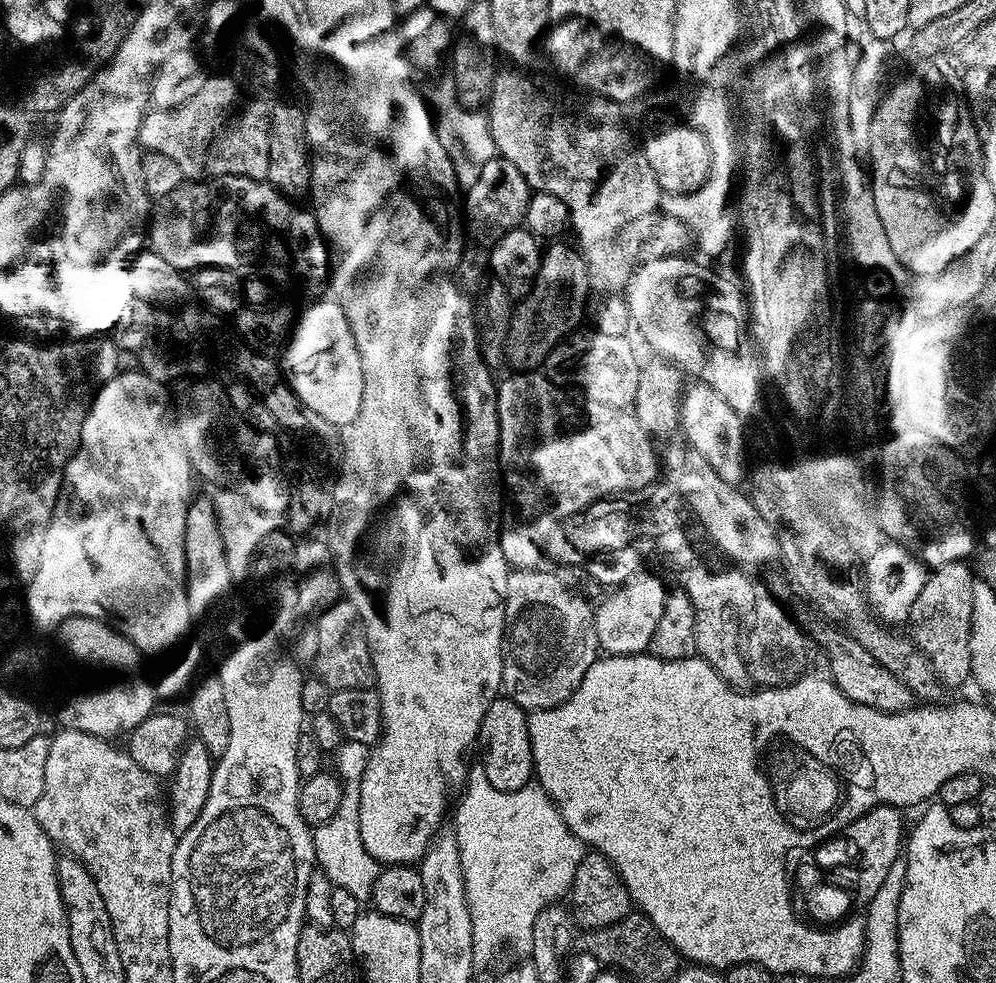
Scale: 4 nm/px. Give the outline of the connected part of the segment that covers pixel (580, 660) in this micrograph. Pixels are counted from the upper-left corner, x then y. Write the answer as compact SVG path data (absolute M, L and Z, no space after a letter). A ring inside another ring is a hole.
M534 568L509 571L504 599L506 643L502 688L525 710L556 708L569 700L600 652L593 605L571 592L554 573L544 571Z

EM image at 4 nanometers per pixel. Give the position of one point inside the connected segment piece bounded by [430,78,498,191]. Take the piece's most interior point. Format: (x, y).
(464, 131)

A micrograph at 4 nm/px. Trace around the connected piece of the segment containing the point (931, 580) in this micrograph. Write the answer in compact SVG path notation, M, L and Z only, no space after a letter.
M959 560L931 569L926 586L922 586L922 594L918 594L918 598L914 598L914 606L910 606L906 621L912 641L918 650L922 650L930 662L930 670L934 670L934 674L948 690L969 683L972 675L970 630L974 610L974 572L968 566L965 561Z

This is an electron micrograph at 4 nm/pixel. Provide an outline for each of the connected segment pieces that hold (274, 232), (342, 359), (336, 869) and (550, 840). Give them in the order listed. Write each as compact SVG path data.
M217 176L215 178L205 178L199 182L185 182L178 190L170 194L159 197L155 201L150 212L150 232L152 228L152 242L150 248L161 255L167 262L179 270L195 270L206 266L222 266L229 268L237 274L259 274L269 281L280 284L293 284L296 288L301 288L304 292L316 292L320 287L327 285L330 280L330 253L324 237L320 234L320 227L315 215L307 207L299 208L299 203L293 202L289 197L277 192L271 184L262 180L251 180L245 176Z
M327 299L314 301L301 316L299 313L286 340L282 371L294 394L321 416L325 425L347 426L362 410L362 358L358 358L358 346L342 306Z
M345 740L336 747L334 759L334 771L340 778L340 785L344 787L342 802L334 813L334 818L322 826L318 826L312 833L316 862L319 871L326 878L330 878L333 888L347 890L354 894L361 902L367 901L374 890L374 882L381 870L381 863L370 854L366 854L366 846L362 846L362 830L358 822L358 810L360 809L360 787L362 786L362 774L368 769L370 755L369 745L353 740Z
M479 766L469 767L466 772L466 779L463 781L462 789L464 788L464 793L460 796L460 801L455 801L454 804L454 812L456 808L456 825L454 825L454 831L456 833L456 841L458 842L458 848L460 850L460 857L462 858L462 874L464 875L464 881L466 882L466 898L468 899L468 909L470 910L470 926L474 926L474 954L476 955L477 965L484 966L484 964L488 964L492 960L492 948L500 948L503 944L524 944L527 945L529 941L532 939L532 927L534 926L534 920L538 918L538 914L542 914L542 910L546 906L550 906L551 904L563 901L565 897L571 893L572 883L574 882L574 870L578 870L578 862L582 862L582 858L584 857L584 853L586 851L586 846L582 843L571 830L566 826L566 822L562 818L562 814L556 808L556 803L552 801L551 798L546 794L546 790L540 784L535 782L530 782L526 786L522 786L518 790L510 790L507 792L506 790L498 790L498 786L490 786L490 778L486 778L486 774L484 773L484 769Z

